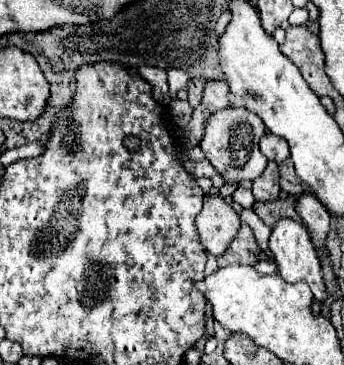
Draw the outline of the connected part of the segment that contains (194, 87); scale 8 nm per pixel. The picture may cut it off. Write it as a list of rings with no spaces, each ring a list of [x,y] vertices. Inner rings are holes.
[[[194,79],[188,83],[188,103],[192,109],[196,109],[200,105],[200,99],[202,99],[202,91],[204,91],[204,81],[202,79]]]

